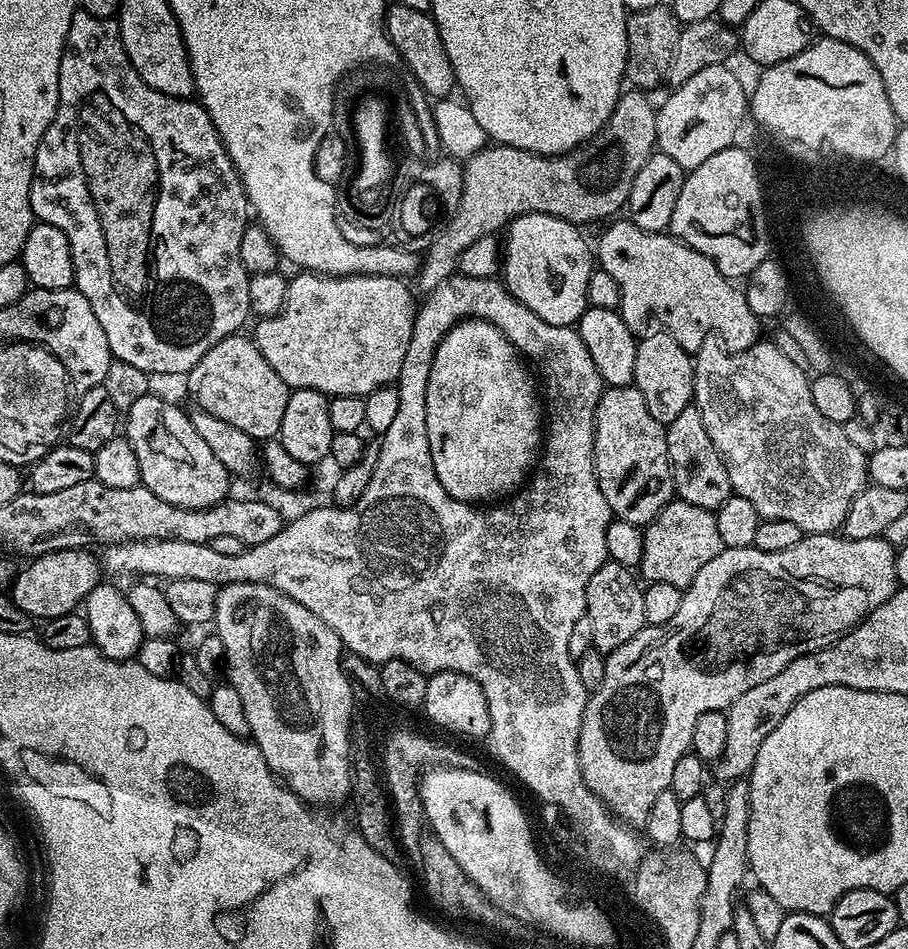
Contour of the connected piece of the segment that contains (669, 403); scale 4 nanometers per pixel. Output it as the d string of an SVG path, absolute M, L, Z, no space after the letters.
M649 331L643 337L645 340L641 339L636 345L632 384L640 391L642 398L646 398L646 410L650 410L660 424L667 426L693 403L696 366L693 357L678 342L674 342L669 332L655 331Z

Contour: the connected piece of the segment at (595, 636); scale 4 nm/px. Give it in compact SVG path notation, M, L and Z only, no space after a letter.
M605 562L598 569L594 578L590 578L590 586L586 590L586 614L590 618L592 648L595 651L607 654L618 650L618 646L630 642L630 638L634 638L638 630L645 628L643 597L644 588L634 575L633 569L611 562Z

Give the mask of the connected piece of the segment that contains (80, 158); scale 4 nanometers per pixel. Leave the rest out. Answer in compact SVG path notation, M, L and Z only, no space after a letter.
M77 10L70 22L58 70L58 106L38 146L30 206L33 217L39 223L58 226L58 230L66 234L76 275L74 287L84 295L86 302L90 302L90 310L94 310L102 330L106 330L106 342L110 342L115 359L130 362L130 366L138 366L138 370L149 374L157 372L160 376L183 377L202 358L202 354L210 350L210 346L222 342L222 338L237 335L243 329L240 327L250 320L250 273L242 266L240 253L242 234L250 223L250 205L244 183L203 104L192 98L179 100L167 96L142 82L138 70L134 70L130 58L124 52L120 25L115 19L92 16L86 11Z

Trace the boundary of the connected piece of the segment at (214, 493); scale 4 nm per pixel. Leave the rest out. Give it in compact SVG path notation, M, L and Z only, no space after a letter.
M155 394L138 398L126 413L126 438L138 458L140 484L158 494L162 502L179 508L212 508L229 499L230 473L194 430L191 415L178 405Z

